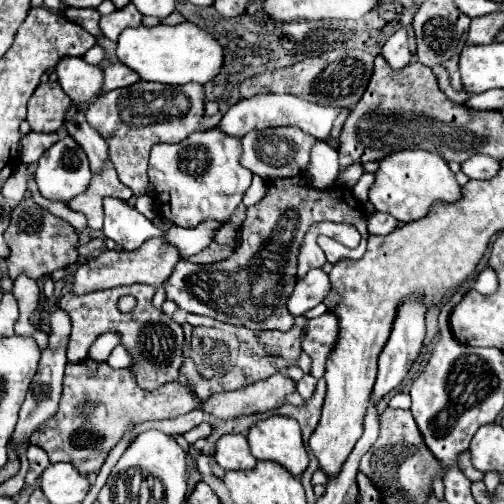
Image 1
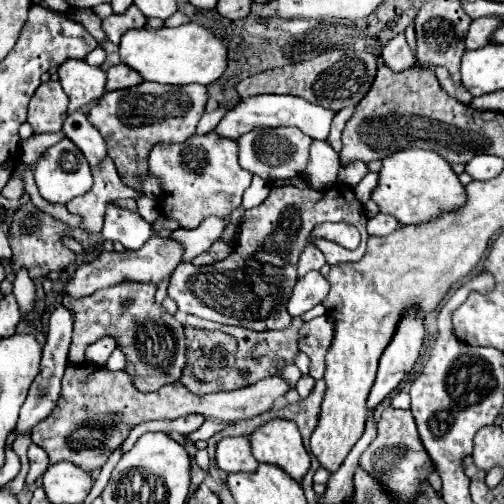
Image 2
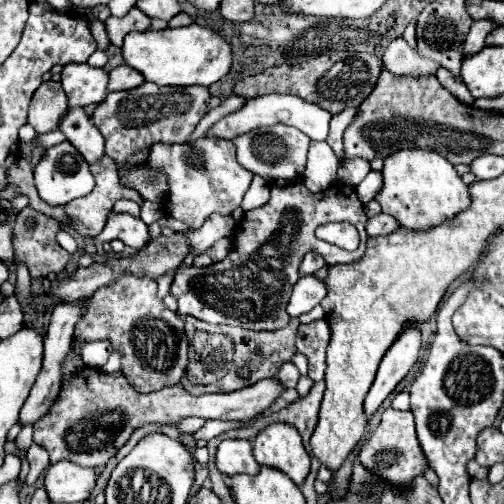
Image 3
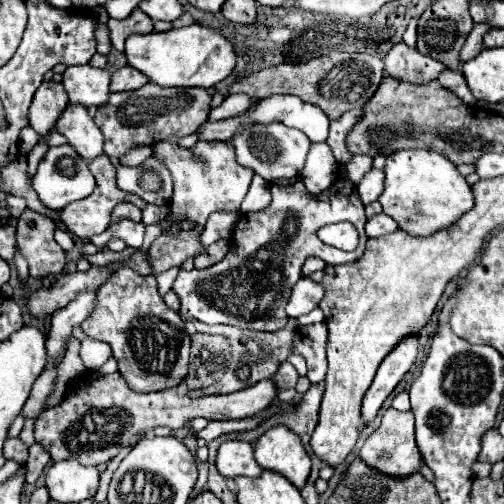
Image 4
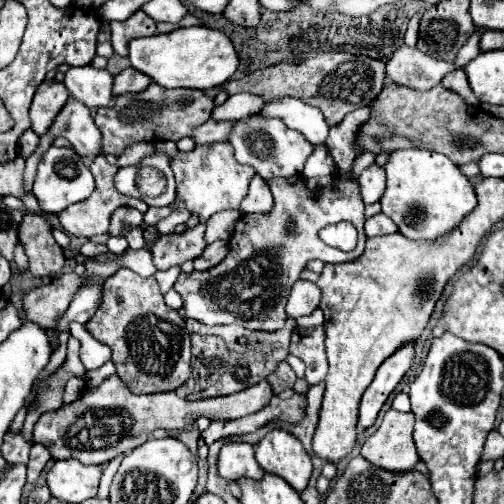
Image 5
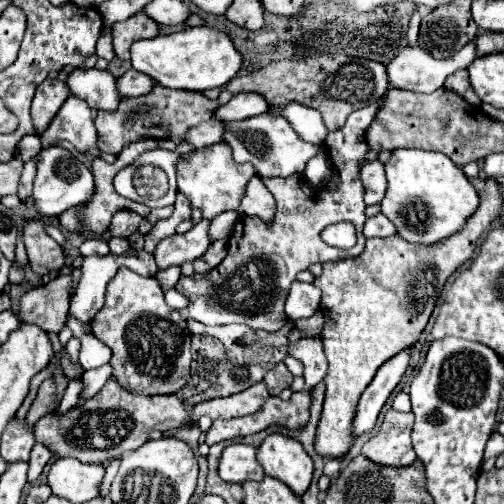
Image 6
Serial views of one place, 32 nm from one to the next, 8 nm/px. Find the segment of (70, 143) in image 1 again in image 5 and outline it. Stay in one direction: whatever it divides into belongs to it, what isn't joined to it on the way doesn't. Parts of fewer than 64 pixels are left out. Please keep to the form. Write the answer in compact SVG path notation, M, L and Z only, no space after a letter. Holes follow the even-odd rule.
M50 146L50 150L42 156L38 164L38 174L34 178L34 194L40 200L40 206L44 212L58 214L66 206L86 200L94 190L94 176L90 174L88 166L84 166L82 158L72 148L56 148Z

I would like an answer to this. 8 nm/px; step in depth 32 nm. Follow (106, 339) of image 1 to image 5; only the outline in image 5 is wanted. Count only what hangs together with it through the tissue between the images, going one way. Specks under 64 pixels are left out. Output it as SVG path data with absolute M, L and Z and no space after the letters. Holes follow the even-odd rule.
M72 324L70 334L74 338L80 340L82 348L80 348L80 360L84 364L86 370L96 370L102 364L106 364L110 360L110 348L104 342L98 342L96 338L92 338L82 324Z

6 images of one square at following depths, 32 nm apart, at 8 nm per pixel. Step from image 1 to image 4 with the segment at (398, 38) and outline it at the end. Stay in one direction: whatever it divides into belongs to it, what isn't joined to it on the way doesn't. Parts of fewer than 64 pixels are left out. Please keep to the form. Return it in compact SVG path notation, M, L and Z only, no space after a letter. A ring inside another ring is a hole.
M404 42L392 44L392 48L384 56L384 64L390 76L414 84L424 84L428 80L434 80L442 70L446 70L444 64L432 60L430 56L420 54L416 48L406 46Z

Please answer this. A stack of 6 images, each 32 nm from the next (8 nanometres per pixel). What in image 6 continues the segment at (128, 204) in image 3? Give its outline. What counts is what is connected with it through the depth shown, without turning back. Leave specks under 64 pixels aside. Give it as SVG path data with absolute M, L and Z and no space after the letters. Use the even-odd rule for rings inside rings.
M120 210L112 218L109 231L113 237L128 238L138 230L143 218L136 212Z

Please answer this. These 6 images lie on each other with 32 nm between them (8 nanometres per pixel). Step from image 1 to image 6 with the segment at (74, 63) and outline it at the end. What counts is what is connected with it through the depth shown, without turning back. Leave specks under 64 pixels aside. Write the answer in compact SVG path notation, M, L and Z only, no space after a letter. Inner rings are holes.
M74 68L66 80L70 92L96 110L114 110L120 102L116 78L108 70Z

